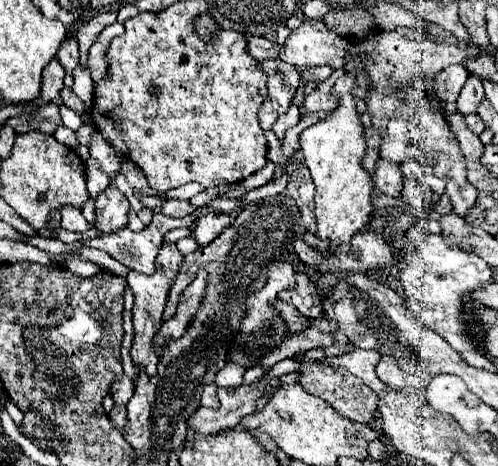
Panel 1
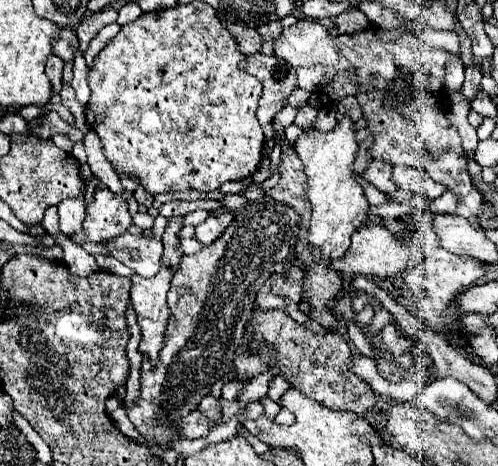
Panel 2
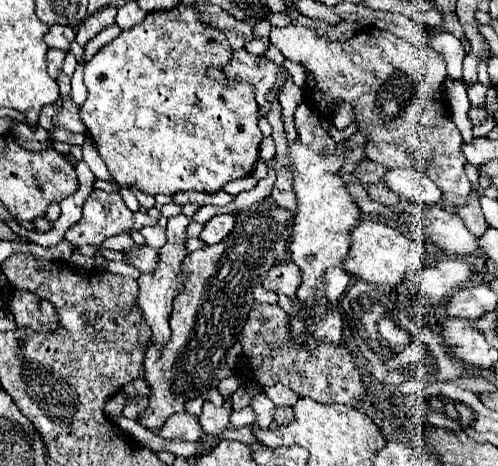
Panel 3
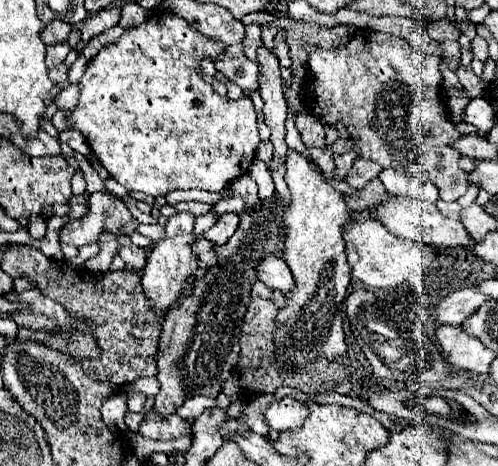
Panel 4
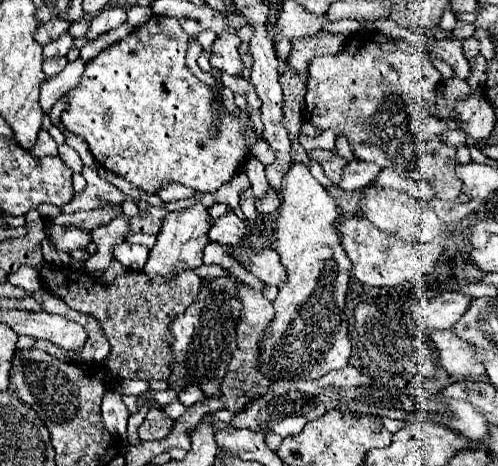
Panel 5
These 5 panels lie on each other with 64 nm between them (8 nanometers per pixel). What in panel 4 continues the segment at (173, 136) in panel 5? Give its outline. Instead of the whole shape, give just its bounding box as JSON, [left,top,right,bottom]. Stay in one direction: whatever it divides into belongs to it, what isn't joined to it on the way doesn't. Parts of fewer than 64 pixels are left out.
[66,12,260,196]

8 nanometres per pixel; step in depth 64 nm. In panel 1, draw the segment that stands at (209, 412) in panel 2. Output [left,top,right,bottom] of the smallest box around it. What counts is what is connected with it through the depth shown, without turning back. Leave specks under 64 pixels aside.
[202,384,218,408]

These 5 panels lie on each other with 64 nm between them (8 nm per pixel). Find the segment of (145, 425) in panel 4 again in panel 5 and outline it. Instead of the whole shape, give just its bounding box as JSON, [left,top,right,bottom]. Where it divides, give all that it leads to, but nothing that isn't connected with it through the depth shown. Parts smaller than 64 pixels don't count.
[138,410,174,440]

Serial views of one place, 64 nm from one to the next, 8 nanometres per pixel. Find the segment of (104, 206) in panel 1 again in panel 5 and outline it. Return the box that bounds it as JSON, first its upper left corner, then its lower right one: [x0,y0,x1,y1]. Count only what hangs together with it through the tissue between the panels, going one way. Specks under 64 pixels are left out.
[44,220,90,252]

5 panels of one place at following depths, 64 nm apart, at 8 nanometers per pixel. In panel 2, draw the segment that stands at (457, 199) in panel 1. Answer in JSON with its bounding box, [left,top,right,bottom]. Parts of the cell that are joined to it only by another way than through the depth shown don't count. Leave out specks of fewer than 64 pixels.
[456,188,482,228]

